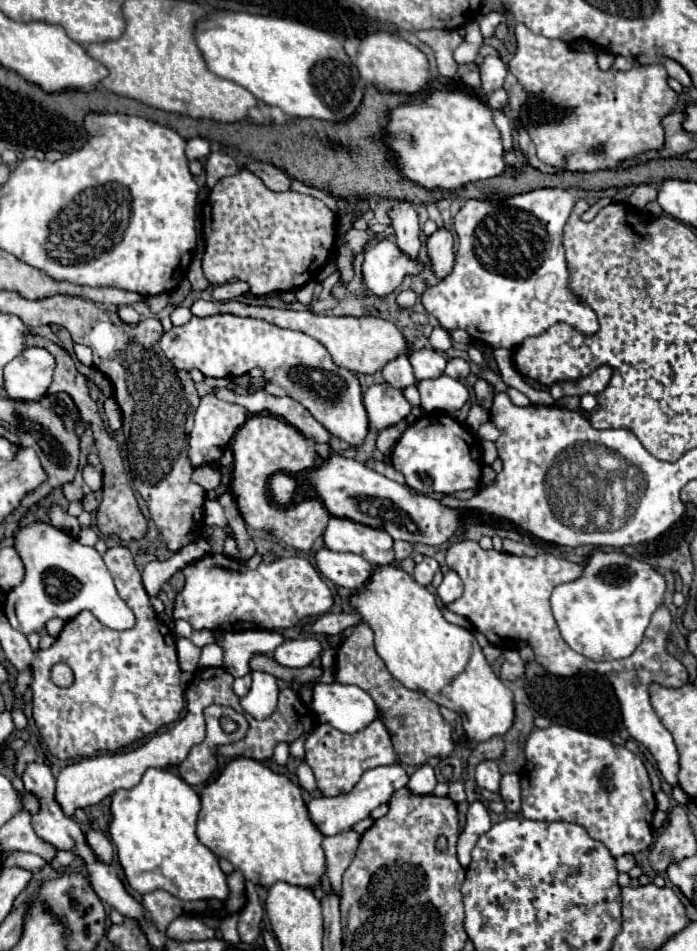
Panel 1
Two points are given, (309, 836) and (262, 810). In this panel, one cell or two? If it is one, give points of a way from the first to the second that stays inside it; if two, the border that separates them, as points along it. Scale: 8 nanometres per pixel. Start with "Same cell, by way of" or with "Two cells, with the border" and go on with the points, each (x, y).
Same cell, by way of (275, 832)

